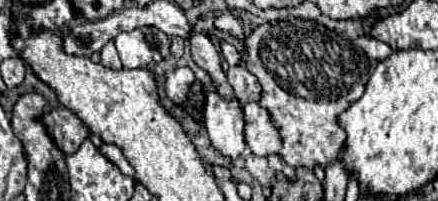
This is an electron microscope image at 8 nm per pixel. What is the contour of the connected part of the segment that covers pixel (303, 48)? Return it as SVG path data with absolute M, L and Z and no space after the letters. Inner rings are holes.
M280 20L280 22L264 22L246 38L248 46L248 64L246 68L258 78L262 86L262 94L258 104L268 110L274 126L282 138L282 158L294 168L312 170L314 166L330 166L344 146L344 130L336 126L336 118L354 104L362 94L368 82L368 56L366 52L352 44L350 40L326 30L324 26L316 26L314 20Z

